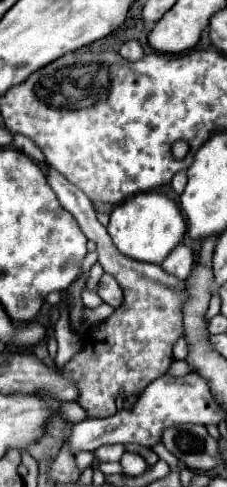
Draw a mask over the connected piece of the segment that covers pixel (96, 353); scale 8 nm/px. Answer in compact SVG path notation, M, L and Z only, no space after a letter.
M46 167L46 179L56 193L60 205L74 215L82 233L98 245L98 263L106 273L114 275L124 291L124 303L104 321L104 325L92 333L92 353L84 353L84 347L70 363L62 367L64 375L70 377L78 389L78 403L88 411L90 417L110 417L116 413L116 395L140 395L148 383L166 373L172 357L172 345L182 337L182 301L186 299L186 283L164 275L160 265L142 263L124 257L112 243L106 227L96 219L92 201L54 167Z

